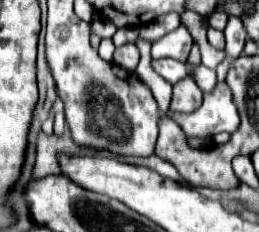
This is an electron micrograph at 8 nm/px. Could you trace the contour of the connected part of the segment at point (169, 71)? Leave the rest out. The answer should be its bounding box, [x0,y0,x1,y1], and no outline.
[152,59,188,85]

